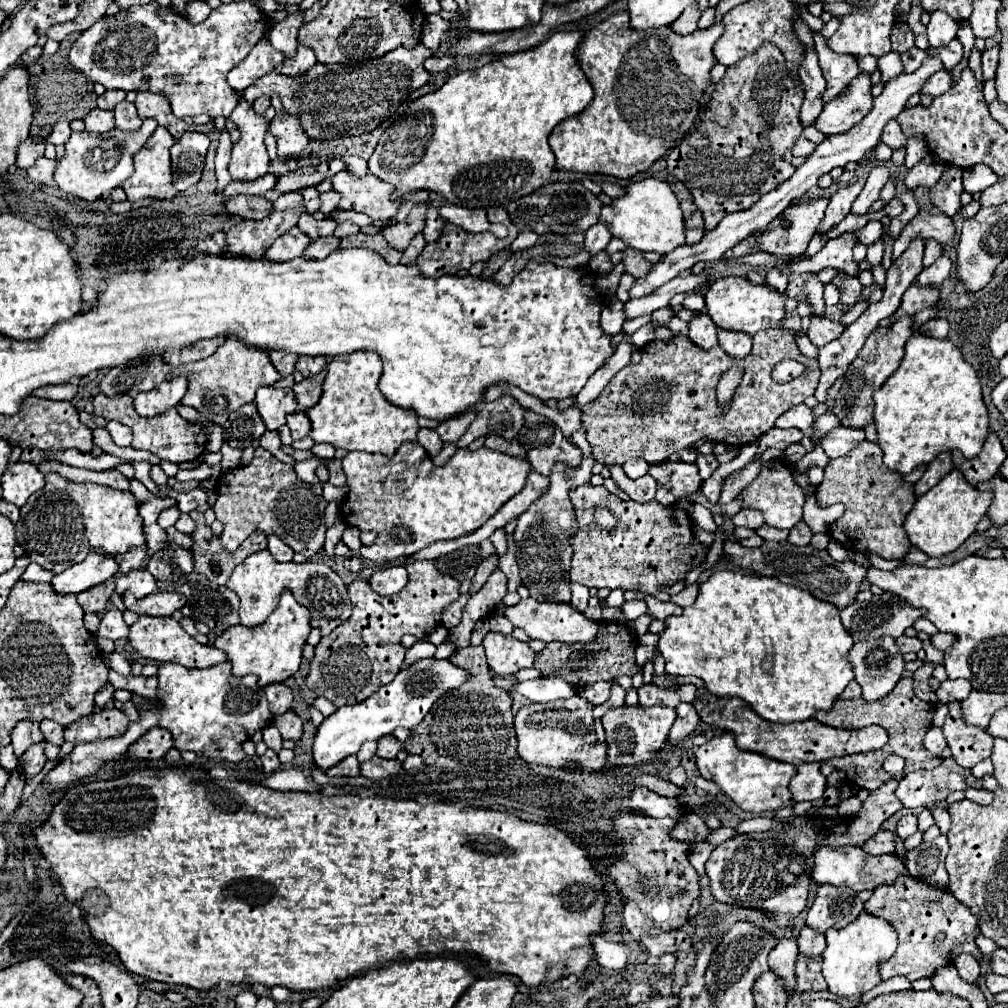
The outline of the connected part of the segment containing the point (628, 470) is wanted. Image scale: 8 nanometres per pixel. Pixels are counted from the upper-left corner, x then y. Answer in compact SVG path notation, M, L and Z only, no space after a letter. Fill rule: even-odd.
M631 458L627 460L627 464L623 464L623 470L629 478L641 478L647 474L649 470L649 464L645 460L639 460L639 458Z

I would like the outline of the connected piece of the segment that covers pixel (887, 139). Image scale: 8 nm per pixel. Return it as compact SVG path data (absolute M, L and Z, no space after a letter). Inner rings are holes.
M889 120L889 122L887 122L887 128L883 128L881 140L883 140L889 148L893 148L893 150L907 144L907 138L903 136L903 132L901 132L897 120Z

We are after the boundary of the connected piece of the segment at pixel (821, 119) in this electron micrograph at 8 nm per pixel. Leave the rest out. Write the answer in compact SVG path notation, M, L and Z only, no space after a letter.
M859 72L839 96L825 104L813 126L827 136L841 134L859 124L871 108L871 80Z

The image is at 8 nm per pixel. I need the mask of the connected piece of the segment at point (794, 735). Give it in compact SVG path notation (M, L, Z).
M709 692L703 694L703 698L697 698L695 708L699 712L699 718L705 724L711 724L719 730L729 730L735 734L737 746L743 750L759 752L763 756L789 762L793 766L799 766L803 762L827 762L831 758L849 756L857 752L869 752L883 748L887 744L887 730L879 726L865 726L859 730L853 728L831 728L827 724L819 724L815 718L799 724L767 724L767 720L759 720L747 704L743 704L739 698L717 698Z

